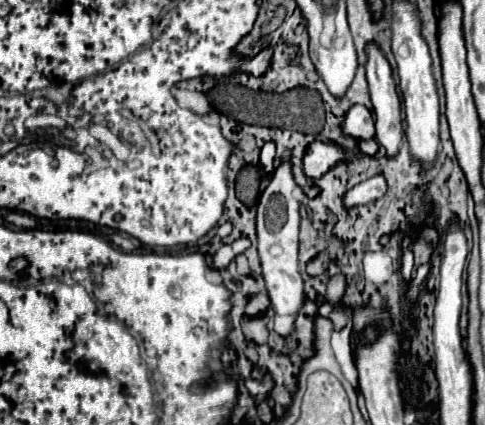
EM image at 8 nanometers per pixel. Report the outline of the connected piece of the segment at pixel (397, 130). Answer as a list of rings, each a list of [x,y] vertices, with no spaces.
[[[375,44],[367,46],[367,82],[375,112],[375,140],[385,156],[395,156],[403,140],[399,96],[389,62]]]

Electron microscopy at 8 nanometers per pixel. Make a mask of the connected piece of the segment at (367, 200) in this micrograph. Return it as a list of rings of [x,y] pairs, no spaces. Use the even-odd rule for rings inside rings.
[[[373,176],[357,186],[353,186],[351,190],[347,190],[347,194],[343,196],[343,204],[345,208],[353,208],[353,206],[361,206],[361,204],[371,204],[377,198],[381,198],[387,190],[385,178],[383,176]]]

